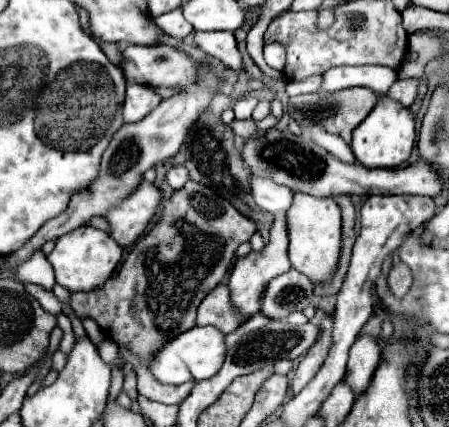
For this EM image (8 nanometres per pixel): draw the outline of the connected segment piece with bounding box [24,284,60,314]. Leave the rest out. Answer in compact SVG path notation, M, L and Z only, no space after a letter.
M24 284L24 288L26 288L50 314L58 314L58 312L60 312L60 302L58 302L58 298L56 298L52 292L48 292L48 290L44 290L42 286L36 286L36 284Z

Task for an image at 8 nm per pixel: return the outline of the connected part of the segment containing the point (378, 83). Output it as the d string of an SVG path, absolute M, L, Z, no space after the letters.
M340 66L330 68L324 74L324 86L320 92L336 92L342 88L366 86L378 94L386 94L394 84L396 72L382 66Z

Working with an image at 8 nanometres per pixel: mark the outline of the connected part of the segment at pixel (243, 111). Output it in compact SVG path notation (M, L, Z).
M246 96L246 98L238 100L238 102L234 104L234 114L236 114L236 118L238 118L238 120L250 118L250 116L252 116L252 110L256 108L256 104L258 104L258 98L256 98L256 96Z

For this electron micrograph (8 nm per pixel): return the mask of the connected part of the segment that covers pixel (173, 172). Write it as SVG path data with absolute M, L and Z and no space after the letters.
M174 166L174 168L170 168L170 170L166 172L166 182L168 182L174 190L182 188L186 180L188 180L188 174L186 174L186 168L184 168L184 166Z

